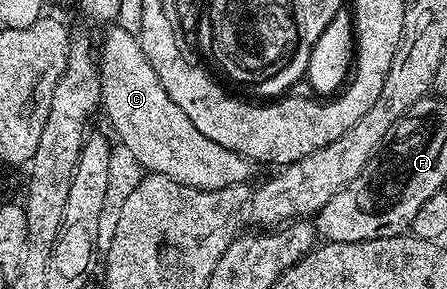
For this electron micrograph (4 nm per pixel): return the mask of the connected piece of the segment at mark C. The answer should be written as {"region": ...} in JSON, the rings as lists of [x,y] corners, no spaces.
{"region":[[[110,27],[106,38],[102,41],[102,49],[97,50],[98,74],[100,75],[100,91],[102,92],[101,112],[106,112],[118,141],[134,156],[138,165],[143,165],[146,173],[159,173],[168,175],[168,179],[176,179],[176,183],[184,183],[188,187],[197,189],[219,189],[233,185],[247,184],[251,179],[250,169],[252,163],[242,154],[232,151],[228,147],[220,147],[208,135],[200,135],[196,131],[196,123],[168,99],[168,91],[160,83],[160,75],[152,71],[152,63],[148,63],[148,55],[144,55],[142,44],[135,34],[117,27]]]}

